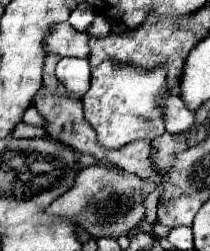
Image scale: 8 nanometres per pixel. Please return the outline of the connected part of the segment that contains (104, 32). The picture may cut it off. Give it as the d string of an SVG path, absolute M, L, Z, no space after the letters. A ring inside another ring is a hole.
M96 16L96 20L94 20L94 22L90 24L90 28L88 28L88 34L98 36L98 38L108 36L108 34L110 34L110 22L108 22L106 18L102 18L102 16Z

